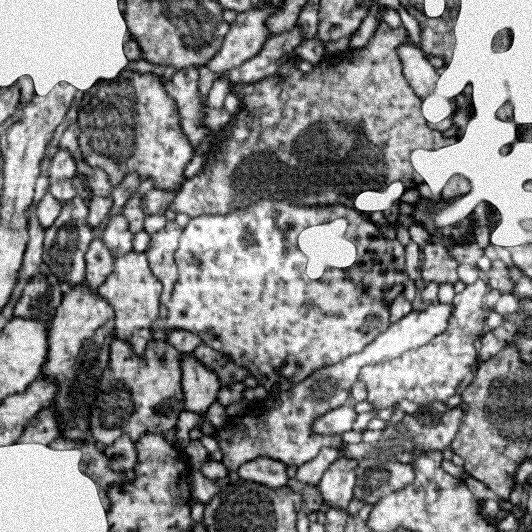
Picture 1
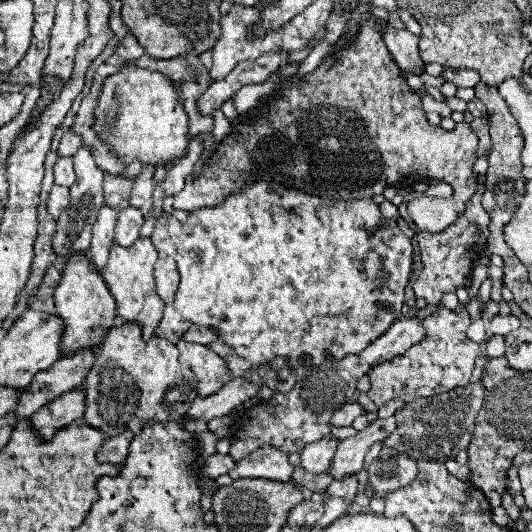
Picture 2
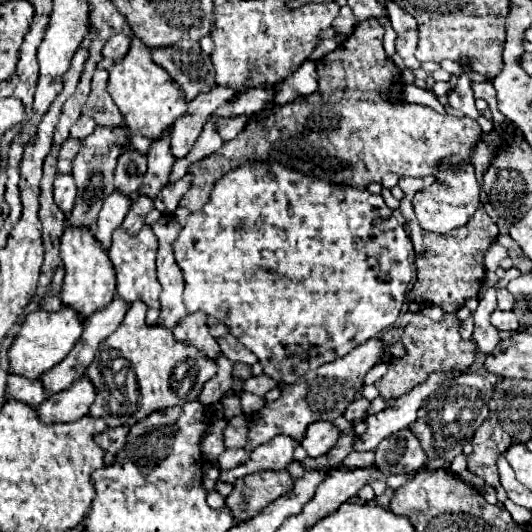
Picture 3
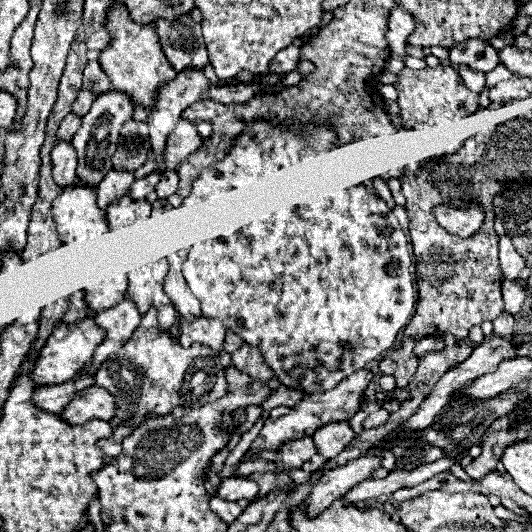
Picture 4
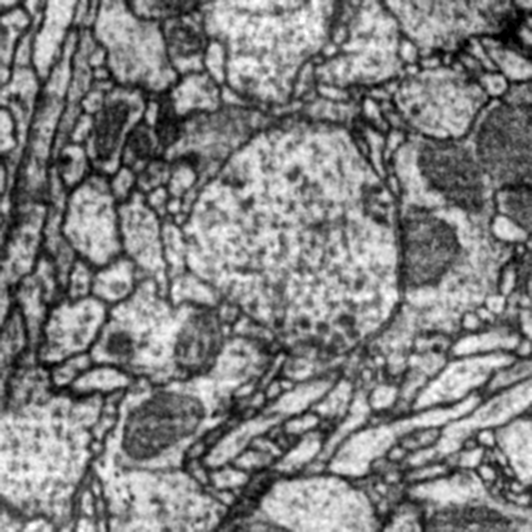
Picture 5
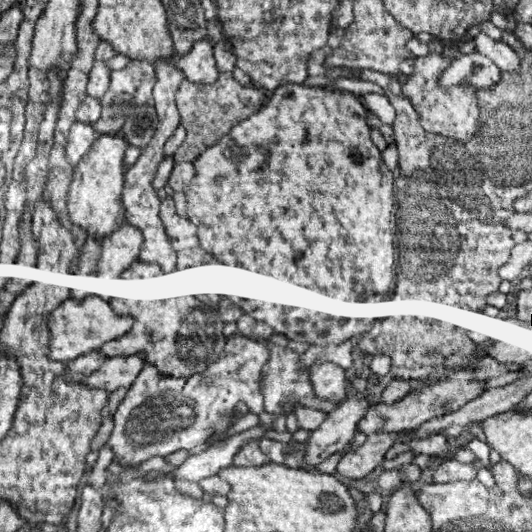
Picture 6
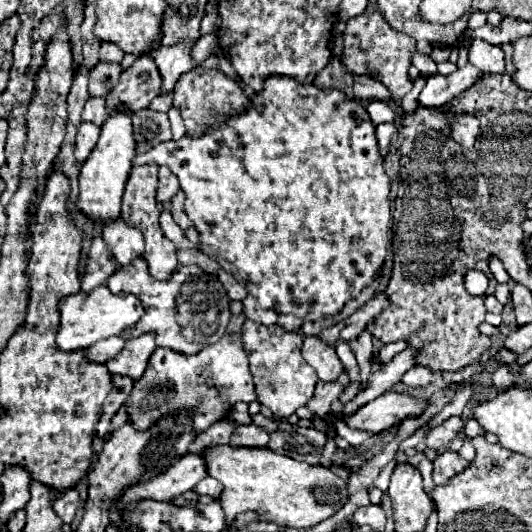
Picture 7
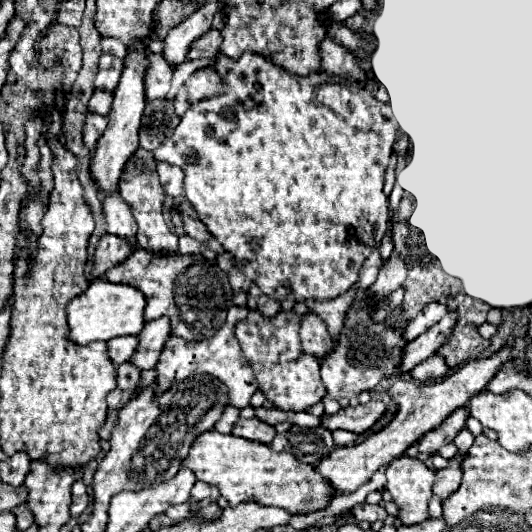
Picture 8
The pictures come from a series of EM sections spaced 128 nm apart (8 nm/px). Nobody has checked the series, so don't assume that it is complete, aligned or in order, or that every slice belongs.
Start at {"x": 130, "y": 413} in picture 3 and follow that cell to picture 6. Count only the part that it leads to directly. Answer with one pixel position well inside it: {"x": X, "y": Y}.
{"x": 177, "y": 334}

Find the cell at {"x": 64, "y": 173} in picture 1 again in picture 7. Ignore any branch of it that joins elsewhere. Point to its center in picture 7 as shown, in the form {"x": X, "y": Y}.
{"x": 104, "y": 77}

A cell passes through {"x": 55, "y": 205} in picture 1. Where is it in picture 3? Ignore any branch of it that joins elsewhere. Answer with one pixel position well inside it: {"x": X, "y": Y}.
{"x": 65, "y": 189}

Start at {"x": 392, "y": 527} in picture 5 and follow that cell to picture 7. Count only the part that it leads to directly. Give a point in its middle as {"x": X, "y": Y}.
{"x": 413, "y": 508}

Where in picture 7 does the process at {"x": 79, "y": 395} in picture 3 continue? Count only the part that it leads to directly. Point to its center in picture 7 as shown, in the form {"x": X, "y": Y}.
{"x": 134, "y": 361}

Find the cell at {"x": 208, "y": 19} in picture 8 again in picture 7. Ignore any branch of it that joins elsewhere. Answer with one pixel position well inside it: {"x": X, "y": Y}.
{"x": 172, "y": 63}

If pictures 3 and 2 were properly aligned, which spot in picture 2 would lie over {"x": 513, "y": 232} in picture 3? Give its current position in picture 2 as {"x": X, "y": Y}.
{"x": 513, "y": 232}

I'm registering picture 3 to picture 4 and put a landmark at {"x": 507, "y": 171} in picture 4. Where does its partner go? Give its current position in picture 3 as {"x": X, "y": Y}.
{"x": 502, "y": 160}

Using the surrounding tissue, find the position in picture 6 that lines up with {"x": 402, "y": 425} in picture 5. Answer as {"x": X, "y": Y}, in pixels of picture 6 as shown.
{"x": 401, "y": 433}

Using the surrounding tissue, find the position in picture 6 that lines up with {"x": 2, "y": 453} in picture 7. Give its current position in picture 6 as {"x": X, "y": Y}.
{"x": 0, "y": 469}

